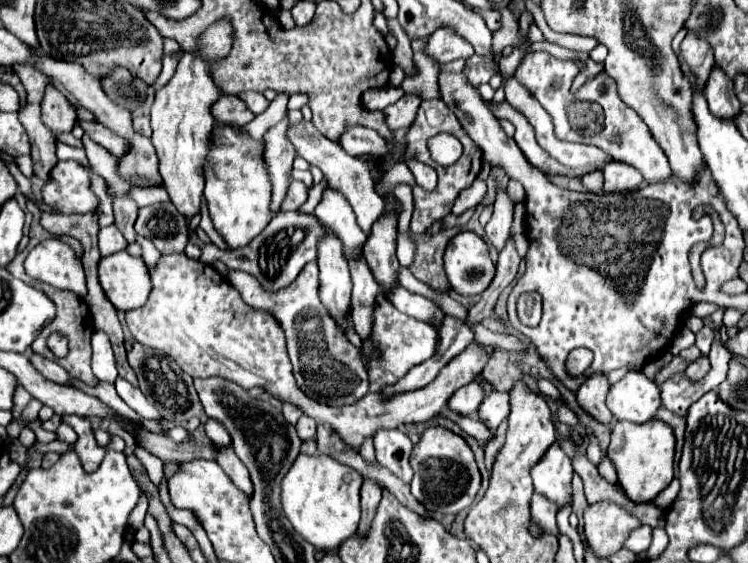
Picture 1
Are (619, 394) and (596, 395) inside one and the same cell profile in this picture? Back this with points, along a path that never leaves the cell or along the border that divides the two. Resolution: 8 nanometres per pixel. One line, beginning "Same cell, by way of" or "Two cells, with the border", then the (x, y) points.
Two cells, with the border (611, 386), (607, 394), (606, 405), (608, 406), (610, 413), (613, 415), (614, 421)

